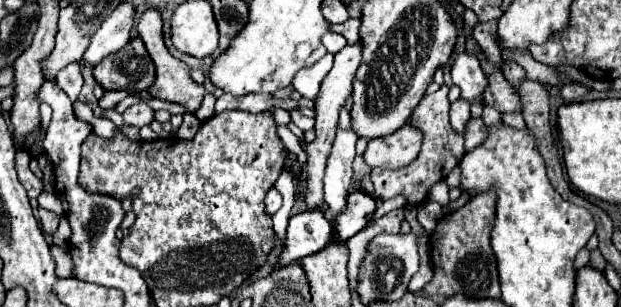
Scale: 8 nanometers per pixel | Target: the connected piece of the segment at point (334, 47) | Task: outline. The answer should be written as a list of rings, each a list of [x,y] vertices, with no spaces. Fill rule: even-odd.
[[[327,32],[323,38],[321,38],[321,42],[323,42],[323,46],[327,48],[327,52],[331,52],[331,54],[337,54],[343,46],[345,46],[345,38],[341,38],[337,32]]]

